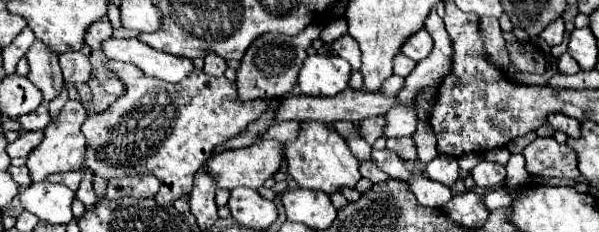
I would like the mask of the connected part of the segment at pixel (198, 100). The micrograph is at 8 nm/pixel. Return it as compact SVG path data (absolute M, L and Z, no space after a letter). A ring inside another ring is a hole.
M109 61L105 67L121 73L127 93L109 111L87 117L81 129L89 143L87 167L103 179L151 171L161 181L155 201L163 207L191 191L195 171L217 145L241 133L267 109L265 101L239 101L235 83L205 75L201 69L179 83L165 83L147 77L135 65Z

